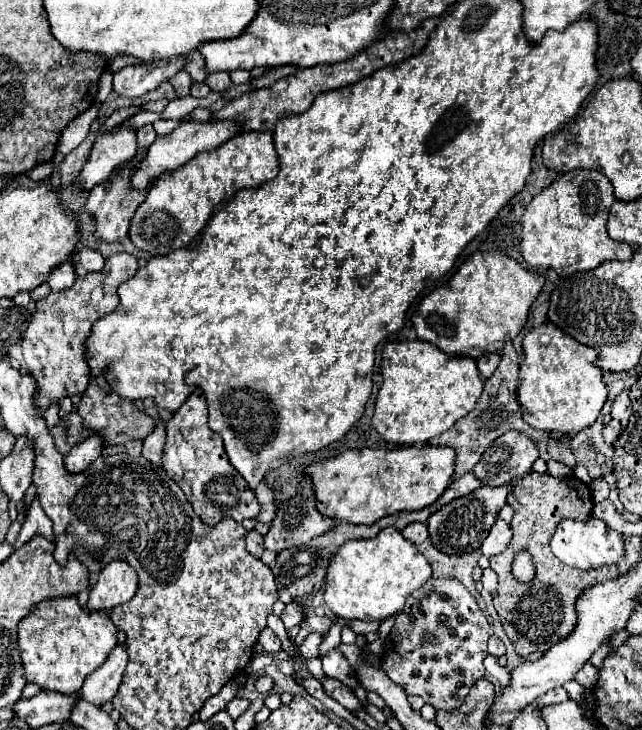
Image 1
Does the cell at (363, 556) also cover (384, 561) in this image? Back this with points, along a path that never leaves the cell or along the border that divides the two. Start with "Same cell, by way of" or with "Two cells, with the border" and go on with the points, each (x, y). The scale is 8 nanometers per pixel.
Same cell, by way of (373, 560)

